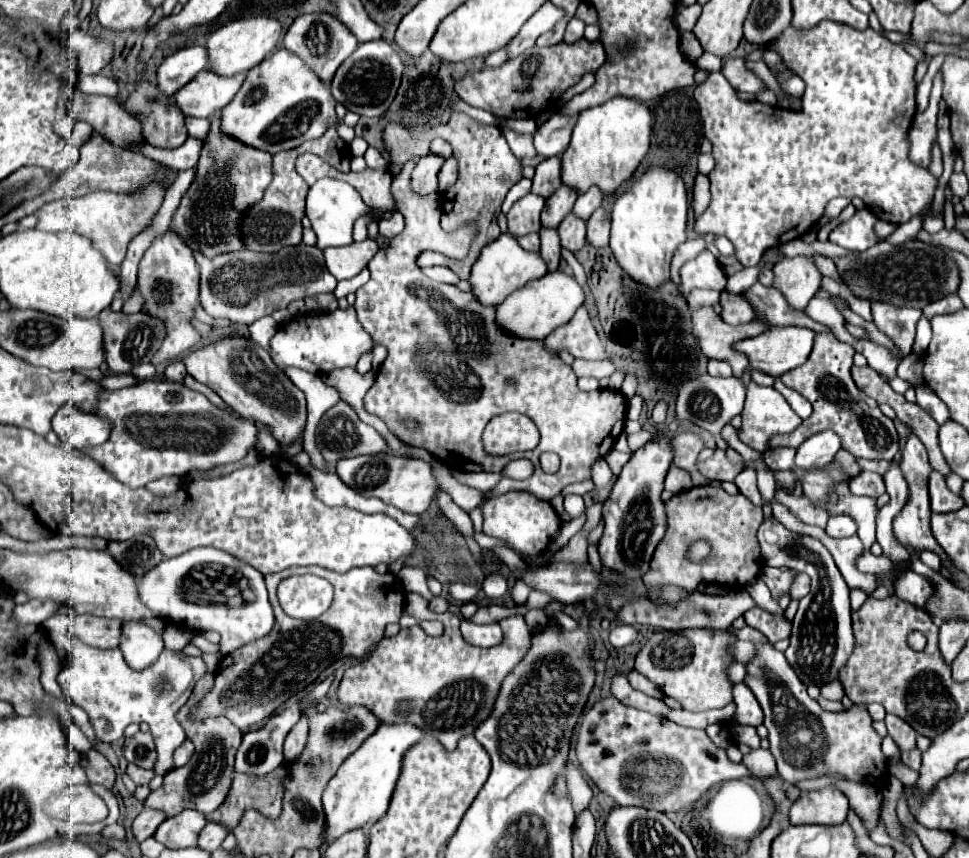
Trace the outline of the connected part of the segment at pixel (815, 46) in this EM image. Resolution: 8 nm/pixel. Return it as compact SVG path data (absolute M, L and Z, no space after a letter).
M823 21L823 23L817 23L815 27L811 29L797 29L797 27L787 27L777 39L773 39L769 43L769 49L779 53L781 59L785 63L789 63L789 67L801 77L805 79L807 83L807 89L803 93L803 111L791 111L791 109L783 109L783 107L777 107L777 105L765 105L765 103L759 103L759 101L741 101L737 97L737 93L731 89L729 81L721 75L721 71L715 71L707 77L705 83L697 85L695 87L695 101L699 105L699 113L701 113L701 119L703 119L703 127L705 127L705 135L707 139L713 143L713 157L717 161L715 169L707 175L709 181L711 181L711 203L709 207L695 219L695 231L697 233L715 233L715 235L725 235L733 245L735 245L735 251L737 251L737 259L743 263L743 267L755 267L761 259L761 255L769 249L769 247L777 247L777 245L783 245L791 239L797 239L801 237L803 233L807 233L825 213L825 207L831 199L835 197L861 197L865 201L865 205L883 221L889 221L889 223L895 223L895 225L901 225L901 223L907 223L909 219L917 217L931 201L933 201L933 195L937 191L937 177L933 177L927 169L921 169L917 165L913 165L907 157L907 151L909 151L909 141L907 141L907 133L909 133L909 127L911 127L911 121L913 121L913 115L915 115L915 71L917 61L911 57L901 45L895 43L887 43L886 38L880 33L873 30L871 27L867 27L865 31L857 31L855 27L849 27L849 25L843 25L843 23L837 23L837 21Z

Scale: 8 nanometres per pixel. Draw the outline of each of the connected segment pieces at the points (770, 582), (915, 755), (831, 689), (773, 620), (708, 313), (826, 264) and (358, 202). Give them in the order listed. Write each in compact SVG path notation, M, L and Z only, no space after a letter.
M763 567L761 579L767 583L773 601L779 601L783 595L791 591L791 585L797 577L797 571L791 569L775 569L775 567Z
M919 749L903 751L903 753L901 753L901 759L903 759L903 763L905 763L909 769L915 769L915 771L921 769L921 751L919 751Z
M831 681L825 687L821 687L821 695L831 701L841 701L845 697L845 689L843 689L841 681Z
M761 607L749 609L743 617L749 627L761 631L771 643L777 643L777 641L789 637L789 633L791 633L791 623L785 617L771 615L769 611L765 611Z
M706 306L697 310L697 313L693 313L693 337L697 339L701 353L707 357L729 361L735 369L733 373L735 377L743 375L749 361L733 345L739 343L741 339L755 337L765 329L767 325L755 323L755 321L747 325L737 325L737 327L727 325L721 319L721 315L717 315L713 309Z
M815 255L815 265L819 267L819 271L821 271L825 277L831 277L831 279L835 279L837 283L841 283L841 277L837 275L837 267L835 267L833 259L823 257L823 255Z
M321 179L317 181L307 195L307 217L317 233L317 247L325 249L325 245L351 245L353 243L353 223L355 219L371 215L371 207L367 207L357 195L357 189L349 183L335 181L335 179Z

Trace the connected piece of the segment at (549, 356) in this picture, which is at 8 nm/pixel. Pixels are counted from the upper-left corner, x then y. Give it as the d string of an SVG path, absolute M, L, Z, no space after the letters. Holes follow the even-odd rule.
M405 207L405 229L391 239L389 247L379 249L375 257L369 261L371 279L357 291L359 299L359 315L357 319L371 333L373 341L387 347L389 355L381 363L375 383L371 391L365 395L365 411L383 419L389 431L403 443L413 447L423 447L431 455L439 457L445 463L461 471L495 471L499 473L507 461L511 459L531 459L535 465L535 473L525 481L515 481L503 477L499 485L491 491L493 495L503 495L507 491L531 491L543 501L551 501L565 485L577 481L591 479L591 467L599 457L605 457L625 425L625 397L615 389L599 389L599 391L581 391L577 387L577 377L573 369L561 361L555 353L551 353L545 341L539 339L521 339L497 323L495 305L483 305L473 299L471 293L463 293L457 285L433 283L419 271L415 259L425 247L417 243L413 235L413 223L439 223L441 207ZM517 411L527 415L539 429L541 441L533 451L527 453L511 453L511 455L489 455L483 453L481 435L485 425L501 413ZM401 419L415 419L423 429L407 431L401 429ZM545 451L553 451L561 457L561 467L557 473L545 473L539 465L539 455Z

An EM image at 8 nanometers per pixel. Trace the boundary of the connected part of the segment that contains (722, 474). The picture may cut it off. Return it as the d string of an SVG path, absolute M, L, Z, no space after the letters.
M717 449L711 459L699 463L699 473L711 481L733 481L741 473L743 465L731 465L725 457L725 451Z

